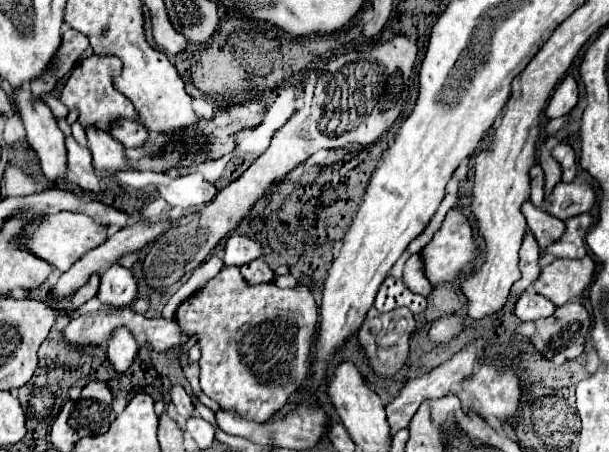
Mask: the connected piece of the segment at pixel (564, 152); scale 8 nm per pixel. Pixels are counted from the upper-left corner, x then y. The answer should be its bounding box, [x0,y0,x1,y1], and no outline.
[552,144,578,182]

